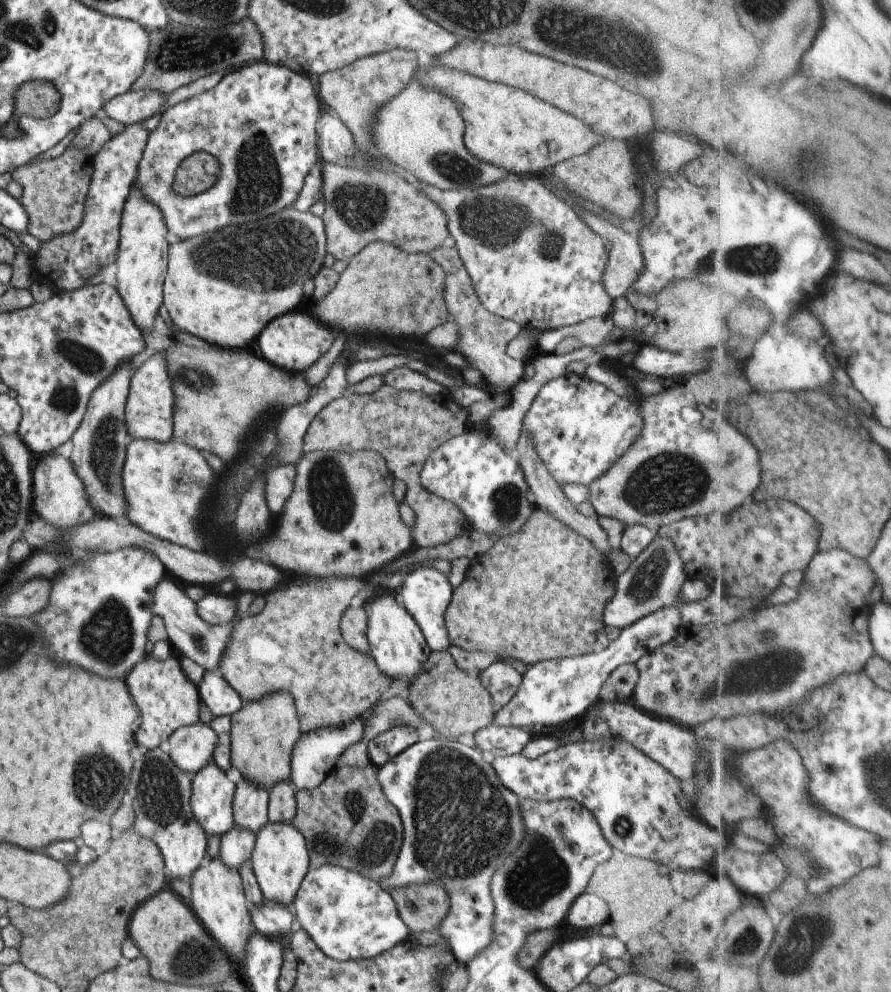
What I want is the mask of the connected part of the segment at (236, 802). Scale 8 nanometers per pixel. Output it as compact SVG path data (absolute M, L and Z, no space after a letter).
M242 776L233 798L234 824L244 830L260 832L269 822L269 790Z

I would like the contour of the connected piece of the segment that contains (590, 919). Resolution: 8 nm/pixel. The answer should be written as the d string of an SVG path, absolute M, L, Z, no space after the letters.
M582 893L568 908L564 918L566 927L571 929L598 928L600 924L608 921L607 904L590 893Z

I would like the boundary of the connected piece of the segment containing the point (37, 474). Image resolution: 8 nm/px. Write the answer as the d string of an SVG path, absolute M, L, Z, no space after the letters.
M55 451L48 453L46 457L40 458L33 468L33 500L34 508L36 508L36 500L38 500L38 514L46 522L56 524L60 528L88 522L88 520L94 518L94 514L96 514L96 518L100 516L94 504L88 500L84 482L74 472L72 460L64 458Z

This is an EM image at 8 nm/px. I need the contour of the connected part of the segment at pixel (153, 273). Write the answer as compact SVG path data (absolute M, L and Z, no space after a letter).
M132 184L124 204L119 228L119 247L116 254L116 292L124 300L132 322L142 332L154 330L154 320L163 304L163 284L168 268L168 226L160 208L144 198L144 192Z

